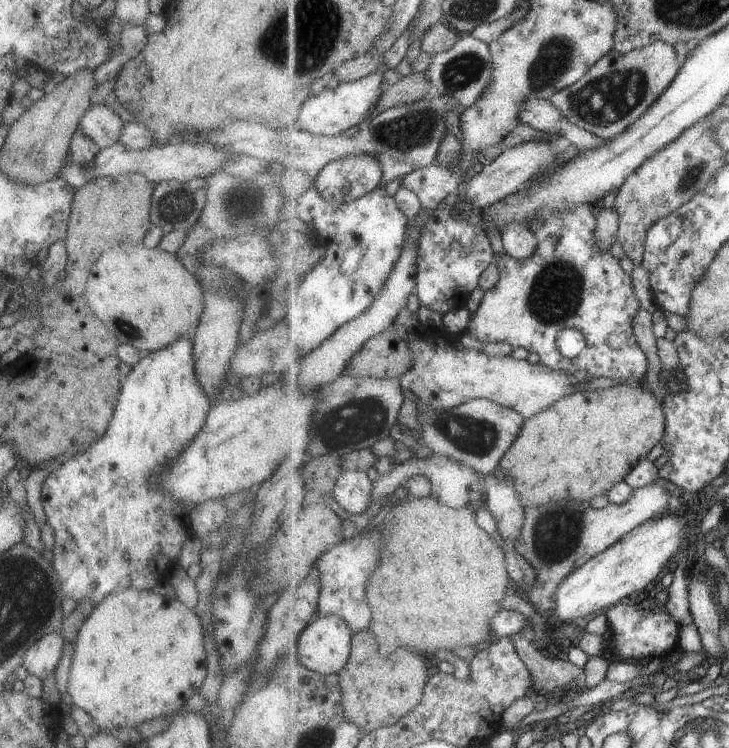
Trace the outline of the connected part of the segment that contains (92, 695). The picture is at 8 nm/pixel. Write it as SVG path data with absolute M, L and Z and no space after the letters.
M128 587L122 592L110 593L100 601L92 611L92 614L83 622L79 630L75 644L74 654L69 671L67 693L72 696L73 704L87 712L103 732L110 732L114 728L138 726L141 722L154 720L159 716L172 715L180 711L187 700L199 693L207 675L207 652L205 649L204 626L196 610L184 606L178 599L169 599L161 591L135 589Z

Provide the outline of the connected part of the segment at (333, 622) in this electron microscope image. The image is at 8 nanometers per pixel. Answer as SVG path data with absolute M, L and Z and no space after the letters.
M338 615L318 616L303 632L299 656L301 663L322 674L342 672L352 656L354 632Z

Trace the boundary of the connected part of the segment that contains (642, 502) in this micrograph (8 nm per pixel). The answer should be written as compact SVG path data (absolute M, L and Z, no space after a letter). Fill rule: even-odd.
M658 480L656 483L649 484L644 488L634 491L632 498L619 505L612 503L607 507L596 509L591 503L585 503L579 500L562 498L558 502L548 502L544 506L526 508L527 517L523 528L522 536L516 541L517 549L526 557L535 569L538 569L537 586L531 591L526 591L516 582L512 582L509 587L509 594L517 594L530 602L534 608L541 614L548 615L555 610L557 600L555 599L560 585L577 569L598 556L601 552L608 550L617 542L620 542L629 532L638 528L641 524L647 523L652 519L659 519L668 514L670 506L670 496L674 493L668 492L664 486L664 480Z

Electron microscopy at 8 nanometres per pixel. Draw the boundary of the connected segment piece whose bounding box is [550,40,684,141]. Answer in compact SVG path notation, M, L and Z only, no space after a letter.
M665 40L627 53L606 55L582 80L557 92L550 100L572 122L607 141L627 131L632 124L675 82L684 65L676 45Z

